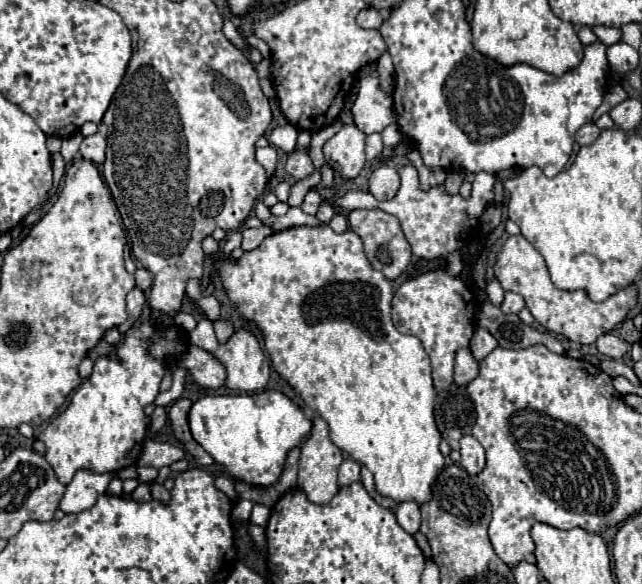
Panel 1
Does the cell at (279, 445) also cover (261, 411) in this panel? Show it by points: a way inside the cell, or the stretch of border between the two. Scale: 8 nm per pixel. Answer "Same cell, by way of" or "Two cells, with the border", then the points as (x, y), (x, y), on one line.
Same cell, by way of (271, 430)

